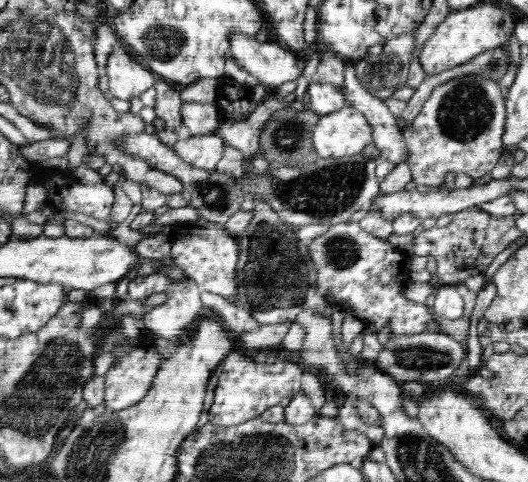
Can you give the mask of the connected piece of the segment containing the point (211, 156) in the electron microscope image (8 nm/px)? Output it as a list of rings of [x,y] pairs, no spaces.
[[[217,134],[212,136],[191,135],[186,139],[178,140],[173,149],[187,165],[204,170],[215,170],[226,146]]]

